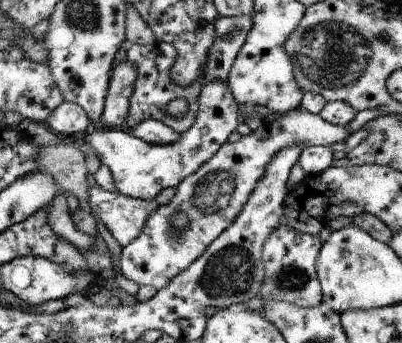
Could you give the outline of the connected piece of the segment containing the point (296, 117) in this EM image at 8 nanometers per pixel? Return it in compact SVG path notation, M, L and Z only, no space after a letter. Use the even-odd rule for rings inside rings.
M302 108L291 110L277 120L259 121L254 124L250 134L242 135L240 140L234 143L222 145L214 157L205 161L196 173L182 180L182 183L176 187L176 195L166 205L158 206L157 211L153 212L153 215L146 221L142 233L130 245L122 248L121 273L140 286L150 285L158 291L164 289L174 277L180 276L185 269L188 269L189 265L196 261L206 251L206 248L233 224L246 205L246 201L250 199L254 188L257 187L258 181L265 176L266 168L282 149L292 147L292 145L300 145L304 149L308 146L328 146L332 143L342 143L346 141L350 133L349 125L332 125L324 121L320 114L310 113ZM178 213L184 213L188 217L188 223L184 229L178 229L172 225L172 217Z

